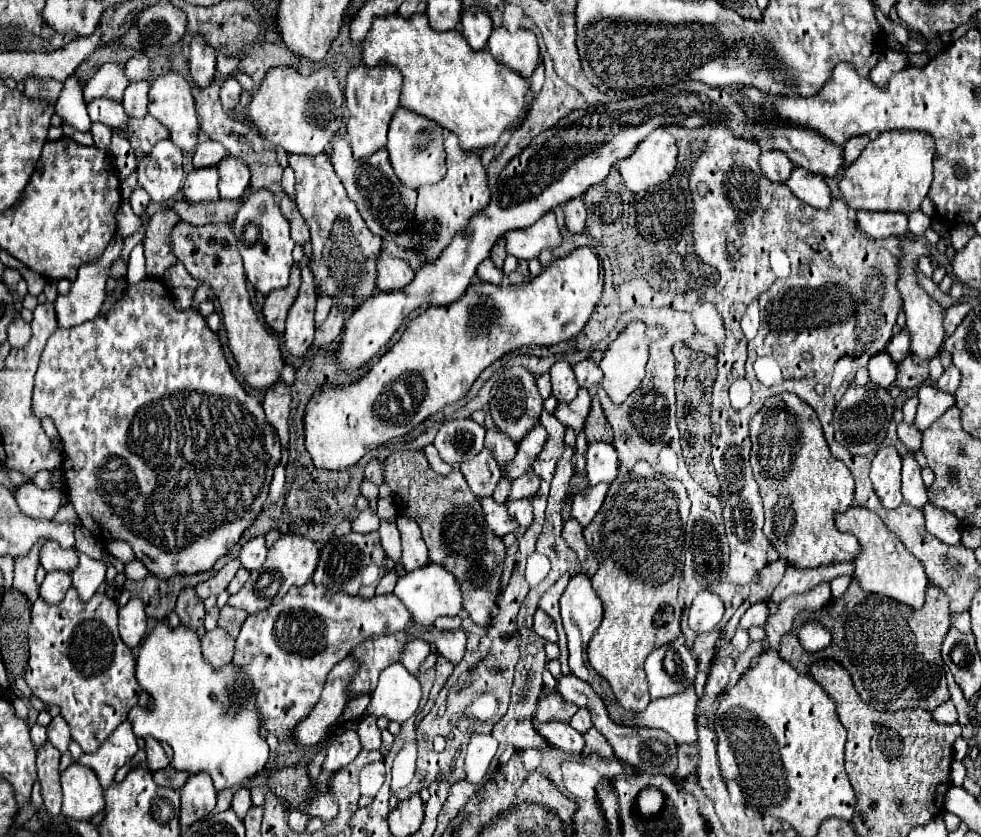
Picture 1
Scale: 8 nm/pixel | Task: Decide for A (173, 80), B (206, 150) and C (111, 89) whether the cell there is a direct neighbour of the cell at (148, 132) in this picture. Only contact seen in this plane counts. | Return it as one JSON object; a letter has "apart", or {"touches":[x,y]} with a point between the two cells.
{"A":{"touches":[161,123]},"B":"apart","C":"apart"}

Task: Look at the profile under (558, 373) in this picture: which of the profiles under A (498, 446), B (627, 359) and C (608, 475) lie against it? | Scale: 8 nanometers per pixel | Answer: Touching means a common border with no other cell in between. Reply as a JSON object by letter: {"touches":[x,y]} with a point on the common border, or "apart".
{"A":"apart","B":"apart","C":"apart"}

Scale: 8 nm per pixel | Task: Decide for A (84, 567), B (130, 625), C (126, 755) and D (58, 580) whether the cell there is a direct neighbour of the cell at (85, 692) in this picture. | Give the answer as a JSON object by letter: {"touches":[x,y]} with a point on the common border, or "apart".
{"A":{"touches":[79,596]},"B":{"touches":[119,633]},"C":{"touches":[106,738]},"D":{"touches":[55,602]}}

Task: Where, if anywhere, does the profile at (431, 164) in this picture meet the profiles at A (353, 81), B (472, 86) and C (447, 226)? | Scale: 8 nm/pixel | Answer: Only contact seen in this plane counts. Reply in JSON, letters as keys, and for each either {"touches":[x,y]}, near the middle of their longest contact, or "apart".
{"A":{"touches":[388,126]},"B":{"touches":[423,116]},"C":{"touches":[445,166]}}

